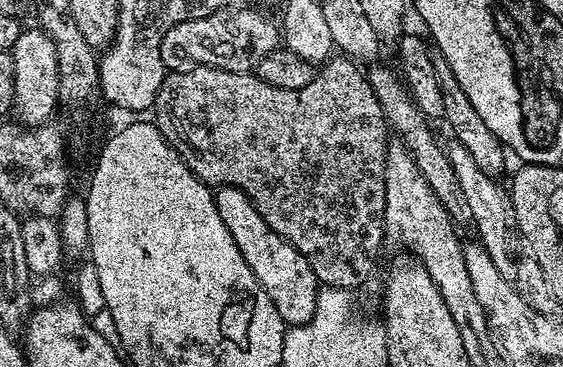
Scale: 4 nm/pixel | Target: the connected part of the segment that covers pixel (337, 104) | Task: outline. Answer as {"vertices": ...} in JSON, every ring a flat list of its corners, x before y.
{"vertices":[[332,57,327,60,317,70,316,75,310,81,310,85,306,85,304,88,300,89,282,89,275,88,274,85,270,85,266,80,262,80,256,73,245,73,242,71,223,71,217,67,201,67,199,65,189,66,187,69,176,69,171,73,164,75,164,80,162,85,158,89,156,94,156,102,154,104,154,112,156,111,156,116,154,116,154,122,156,128,164,134,164,139,167,141,172,148,175,149,178,154,184,159,184,163,189,167,196,176,203,181,203,183,211,185,213,188,219,189,222,187,236,187,240,191,246,193,246,197,252,199,252,204,258,209,258,213,262,217,262,221,266,221,266,225,270,225,270,229,274,229,274,233,278,233,282,236,287,243,294,245,294,249,298,249,298,253,302,253,302,257,306,257,306,261,310,261,310,269,314,269,314,277,323,286,326,287,343,287,345,289,357,289,372,274,376,271,376,258,380,255,380,246,385,246,386,240,384,238,384,210,386,209,386,181,384,180,384,170,386,169,386,153,388,152,388,140,390,138,390,128,384,121,384,114,382,113,382,105,378,105,378,97,374,97,374,89,370,89,368,84,368,76,363,70,359,71,357,64,353,62,351,58,347,57]]}

